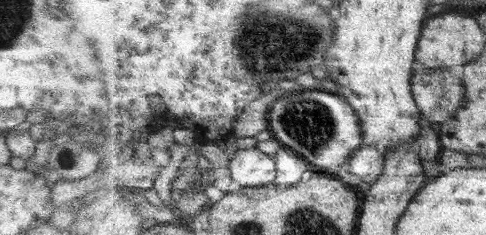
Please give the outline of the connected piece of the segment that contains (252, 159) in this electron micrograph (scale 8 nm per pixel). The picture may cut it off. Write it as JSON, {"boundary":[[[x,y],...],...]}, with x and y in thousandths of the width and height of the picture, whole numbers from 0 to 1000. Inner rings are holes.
{"boundary":[[[529,630],[488,638],[467,711],[475,762],[498,800],[562,787],[570,753],[566,672]]]}

